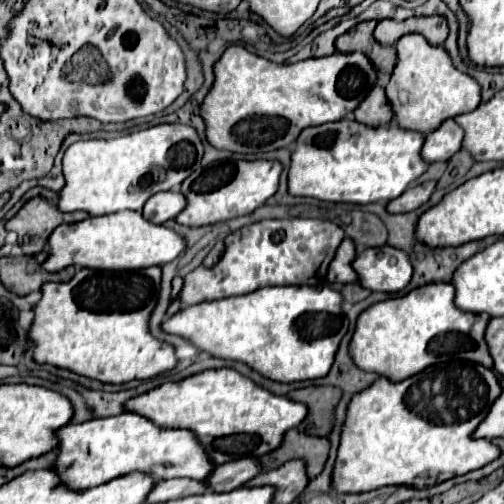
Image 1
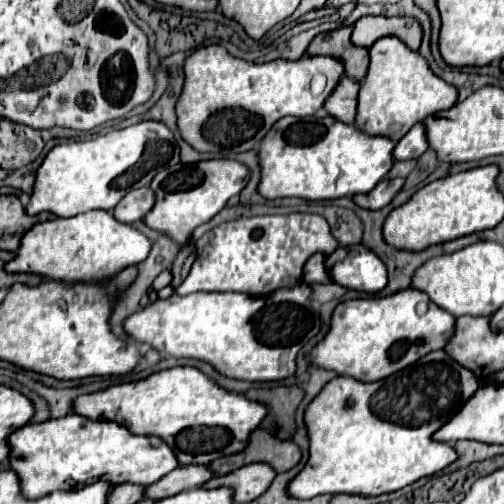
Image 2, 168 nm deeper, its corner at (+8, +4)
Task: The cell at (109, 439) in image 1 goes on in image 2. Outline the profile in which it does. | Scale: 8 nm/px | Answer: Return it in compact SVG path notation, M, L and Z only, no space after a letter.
M78 414L22 426L12 432L8 446L12 446L12 454L8 454L10 470L16 470L20 490L32 500L56 490L84 488L100 480L112 482L112 486L126 482L148 486L178 468L174 452L160 438L134 436L116 422L96 422Z

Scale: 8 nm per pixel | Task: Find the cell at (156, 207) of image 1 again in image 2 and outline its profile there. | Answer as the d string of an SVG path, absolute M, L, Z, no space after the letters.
M150 188L130 190L112 210L112 216L118 218L118 222L132 224L136 220L142 220L144 214L154 206L154 192Z

